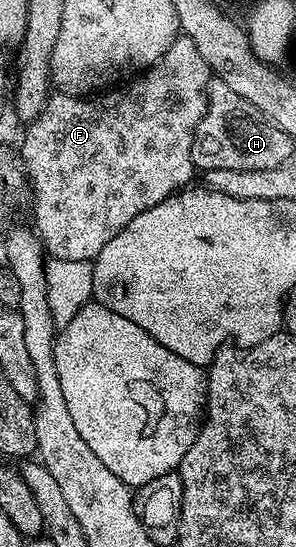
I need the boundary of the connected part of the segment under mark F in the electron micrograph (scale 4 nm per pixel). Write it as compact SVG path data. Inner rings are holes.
M180 34L162 54L162 58L158 58L156 64L153 64L151 68L143 69L135 78L124 82L129 82L129 84L121 83L119 86L113 87L103 94L93 95L91 98L63 94L49 95L38 118L31 120L25 127L28 129L25 130L24 141L20 144L20 156L24 159L24 172L28 175L29 186L32 187L32 216L36 219L34 228L49 257L95 260L98 254L102 254L102 246L106 246L106 242L110 242L110 238L114 238L114 234L118 234L118 230L122 230L130 222L134 222L134 218L138 218L138 214L142 214L142 210L150 210L150 206L158 206L158 202L162 202L168 196L175 196L177 192L193 183L192 143L194 134L198 130L198 122L202 122L202 114L206 114L208 82L211 79L213 79L213 74L206 66L206 58L202 58L202 54L198 54L198 46L194 42L190 42L188 36Z

